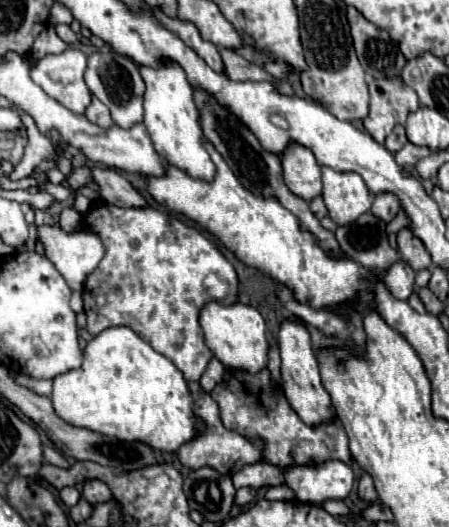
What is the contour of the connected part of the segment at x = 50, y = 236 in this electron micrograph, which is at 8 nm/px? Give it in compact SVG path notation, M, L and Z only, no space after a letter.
M44 225L38 237L46 247L46 257L66 279L72 291L82 291L86 277L104 257L102 241L92 233L64 233L58 225Z

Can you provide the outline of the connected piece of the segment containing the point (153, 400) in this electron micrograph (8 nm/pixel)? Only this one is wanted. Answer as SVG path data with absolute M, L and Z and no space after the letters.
M110 327L92 337L92 341L88 341L88 345L84 347L82 367L54 377L50 401L58 417L70 421L70 425L94 429L96 433L116 437L120 441L142 441L156 451L174 453L198 431L198 421L192 409L192 395L180 369L170 359L154 351L130 327Z

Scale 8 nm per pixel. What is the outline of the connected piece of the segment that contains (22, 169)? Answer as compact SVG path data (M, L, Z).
M20 111L20 115L22 115L22 121L24 121L24 125L26 125L26 131L28 131L28 145L26 145L26 151L24 151L24 159L16 165L16 169L14 169L14 173L10 175L10 179L12 179L12 181L18 181L18 179L24 179L24 177L30 177L32 171L34 171L34 167L36 167L38 163L46 161L46 159L48 159L48 161L54 161L56 167L58 167L64 175L68 175L68 173L72 171L70 161L64 159L64 157L56 151L56 147L54 147L54 143L52 143L52 139L50 139L48 135L44 135L44 133L38 131L38 127L34 125L34 121L32 121L30 115L26 115L24 111Z

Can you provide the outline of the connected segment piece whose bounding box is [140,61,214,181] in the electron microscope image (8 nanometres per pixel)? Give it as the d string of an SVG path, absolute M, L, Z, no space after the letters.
M166 61L166 65L158 67L140 67L140 73L146 83L144 125L150 133L150 139L154 141L154 149L158 149L158 155L166 163L186 171L192 177L210 181L214 177L214 163L202 145L204 135L186 73L182 73L182 67L174 65L174 61Z

